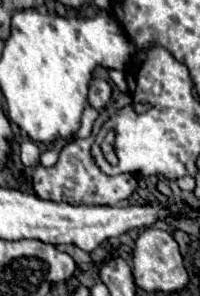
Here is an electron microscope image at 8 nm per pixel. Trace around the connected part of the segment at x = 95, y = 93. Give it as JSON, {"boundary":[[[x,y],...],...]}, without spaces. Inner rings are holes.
{"boundary":[[[94,78],[90,82],[90,92],[88,92],[88,104],[96,110],[102,110],[108,102],[110,102],[110,96],[112,96],[112,88],[106,80],[100,80],[100,78]]]}

